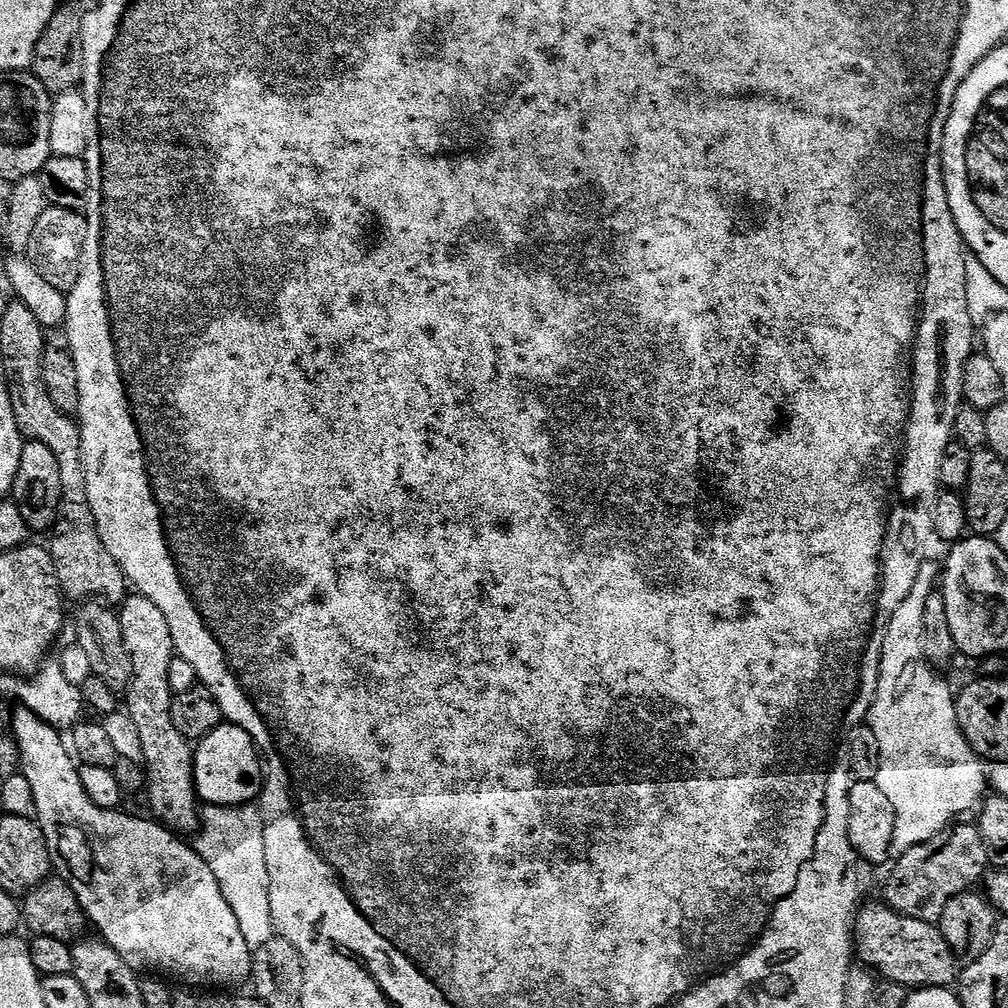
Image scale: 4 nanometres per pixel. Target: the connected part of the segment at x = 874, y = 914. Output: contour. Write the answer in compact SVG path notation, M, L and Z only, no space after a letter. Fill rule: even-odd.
M883 902L866 904L859 909L856 917L856 923L854 925L854 952L859 959L861 956L865 960L861 961L873 973L879 974L885 980L898 982L909 990L952 988L957 983L958 961L956 955L950 950L946 938L941 934L936 924L928 924L925 920L904 916Z

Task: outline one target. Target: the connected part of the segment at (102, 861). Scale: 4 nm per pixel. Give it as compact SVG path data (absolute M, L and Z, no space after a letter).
M20 706L17 709L17 712L15 709L10 716L10 735L15 740L20 751L19 771L26 778L26 782L30 782L30 786L34 790L35 821L40 825L42 834L46 838L46 846L50 850L50 858L52 859L55 875L59 879L65 880L70 886L70 890L74 890L84 915L88 917L89 925L93 929L96 927L100 931L97 932L99 939L110 945L130 967L139 970L141 973L148 972L144 974L163 974L165 977L177 976L180 979L177 981L180 982L201 980L204 983L201 985L204 986L220 986L216 984L247 985L252 978L252 953L254 950L246 942L246 938L242 938L242 930L238 926L238 918L234 918L234 910L230 910L230 902L226 902L226 898L218 886L218 878L214 878L210 866L206 866L206 862L196 852L195 847L191 843L183 844L180 841L183 839L177 833L165 828L163 824L155 819L147 818L148 820L143 820L140 816L127 816L124 810L94 806L94 802L90 802L86 790L82 790L82 778L80 777L77 761L66 743L65 737L64 740L60 737L63 736L61 729L50 726L42 718L38 718L38 714L34 714L26 707Z

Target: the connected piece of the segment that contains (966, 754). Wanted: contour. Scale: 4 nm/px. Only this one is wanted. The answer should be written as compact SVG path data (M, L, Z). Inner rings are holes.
M925 562L920 568L918 578L914 582L914 586L910 590L910 594L906 594L906 598L902 602L902 606L898 606L898 610L892 615L892 621L888 623L887 632L884 636L884 648L881 650L880 677L877 682L876 696L872 700L871 708L868 711L866 723L868 727L874 730L874 738L878 738L878 750L880 751L880 769L876 775L875 782L878 786L882 786L882 790L886 793L886 798L890 798L890 802L894 805L894 814L896 821L894 822L894 842L892 843L892 851L897 857L906 854L906 850L910 850L914 846L918 846L922 842L926 842L930 838L934 838L938 833L945 831L963 812L968 812L977 807L985 799L986 796L986 764L981 757L976 755L975 750L970 746L970 742L965 738L963 730L958 722L958 714L956 713L956 696L954 688L947 684L935 671L928 671L926 674L921 672L904 672L904 648L908 650L908 642L912 644L914 640L922 638L923 630L923 611L925 609L927 596L934 591L934 583L938 580L938 572L931 568L931 563Z

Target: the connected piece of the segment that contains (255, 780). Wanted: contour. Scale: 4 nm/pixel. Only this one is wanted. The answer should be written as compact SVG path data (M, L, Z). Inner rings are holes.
M221 722L204 740L195 745L196 794L208 806L234 808L259 801L264 790L266 768L256 744L237 724Z

